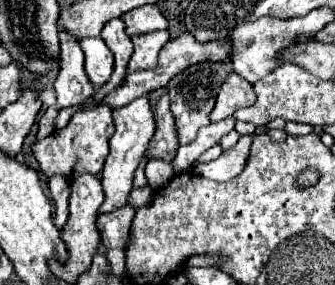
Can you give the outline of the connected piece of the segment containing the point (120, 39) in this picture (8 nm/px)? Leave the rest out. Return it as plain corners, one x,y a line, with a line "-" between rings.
111,19
105,23
103,31
101,31
101,37
103,41
107,43
107,47
115,53
115,71
111,75
111,79
97,87
97,93
95,93
95,99
93,101
101,101
109,91
113,91
117,85
121,85
125,73
127,73
127,63
131,59
131,53
133,53
133,43
129,39
129,35
125,33
125,25
121,19

